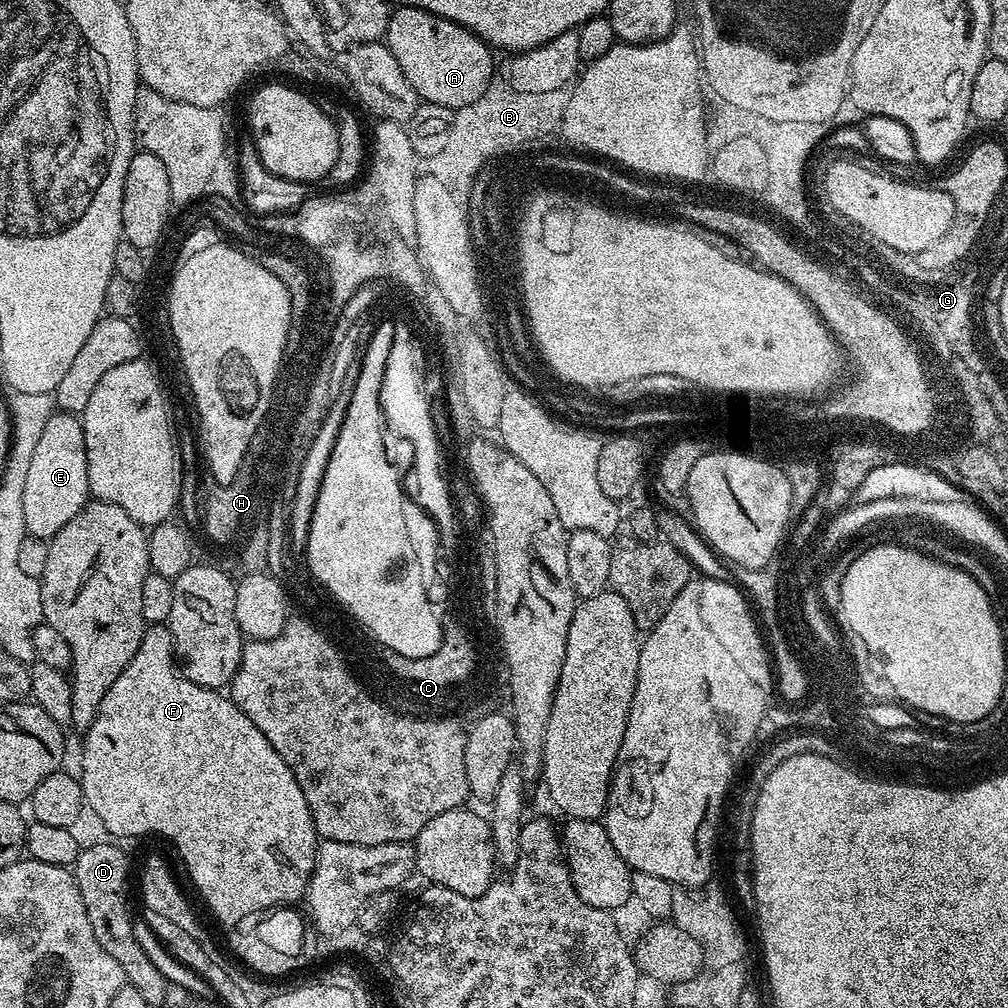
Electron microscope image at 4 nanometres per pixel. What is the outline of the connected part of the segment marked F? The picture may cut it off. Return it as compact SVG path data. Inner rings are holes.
M164 624L151 625L144 633L142 646L138 646L138 654L130 658L126 670L122 670L122 674L114 678L114 686L106 690L106 698L102 698L94 722L82 736L84 749L80 752L78 779L80 789L84 791L85 805L92 808L98 818L102 818L109 837L144 836L147 832L157 832L158 835L165 836L176 847L193 886L208 903L209 910L228 926L234 926L243 915L251 912L264 914L281 906L295 905L295 900L303 901L308 891L308 883L312 881L312 871L316 868L318 837L310 806L306 806L306 794L302 794L302 786L298 786L282 754L278 754L278 750L274 750L270 742L266 742L266 734L262 734L262 730L258 730L258 726L254 726L254 722L250 722L250 718L242 714L240 707L223 691L203 688L187 680L178 671L177 665L176 668L172 665L172 656L174 657L174 645L171 632Z

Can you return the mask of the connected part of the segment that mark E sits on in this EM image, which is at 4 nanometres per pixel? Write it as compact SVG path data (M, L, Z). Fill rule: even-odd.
M53 411L50 422L46 422L46 430L42 430L42 438L38 446L34 446L34 458L30 461L30 470L26 473L26 487L22 490L22 518L26 518L26 533L37 540L49 541L84 509L89 503L88 463L86 462L86 446L84 445L83 423L73 413Z

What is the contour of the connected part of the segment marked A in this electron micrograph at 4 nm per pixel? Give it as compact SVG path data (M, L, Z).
M397 7L388 17L388 29L384 40L390 54L398 58L406 82L426 104L446 106L453 110L478 102L482 94L491 88L494 63L493 49L483 36L475 36L469 28L458 26L438 14L430 14L421 8Z

